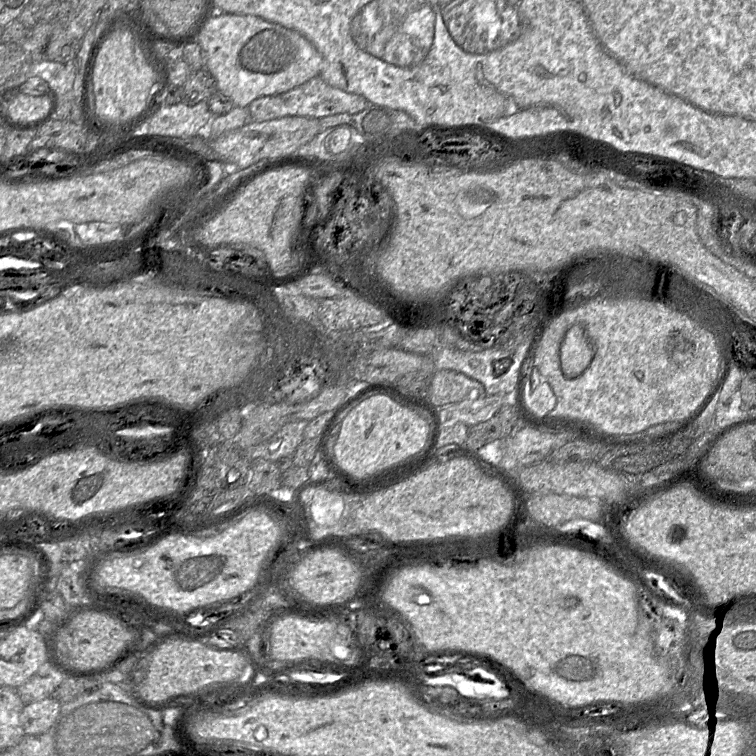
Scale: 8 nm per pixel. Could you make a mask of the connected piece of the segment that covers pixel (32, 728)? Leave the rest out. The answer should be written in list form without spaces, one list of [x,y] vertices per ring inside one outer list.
[[[53,697],[26,704],[21,713],[21,725],[26,735],[47,732],[60,716],[61,703]]]

